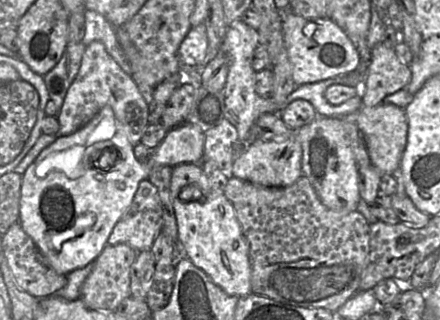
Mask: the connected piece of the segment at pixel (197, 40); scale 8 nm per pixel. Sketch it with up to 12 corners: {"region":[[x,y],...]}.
{"region":[[204,23],[191,27],[178,58],[182,68],[202,68],[208,39]]}

